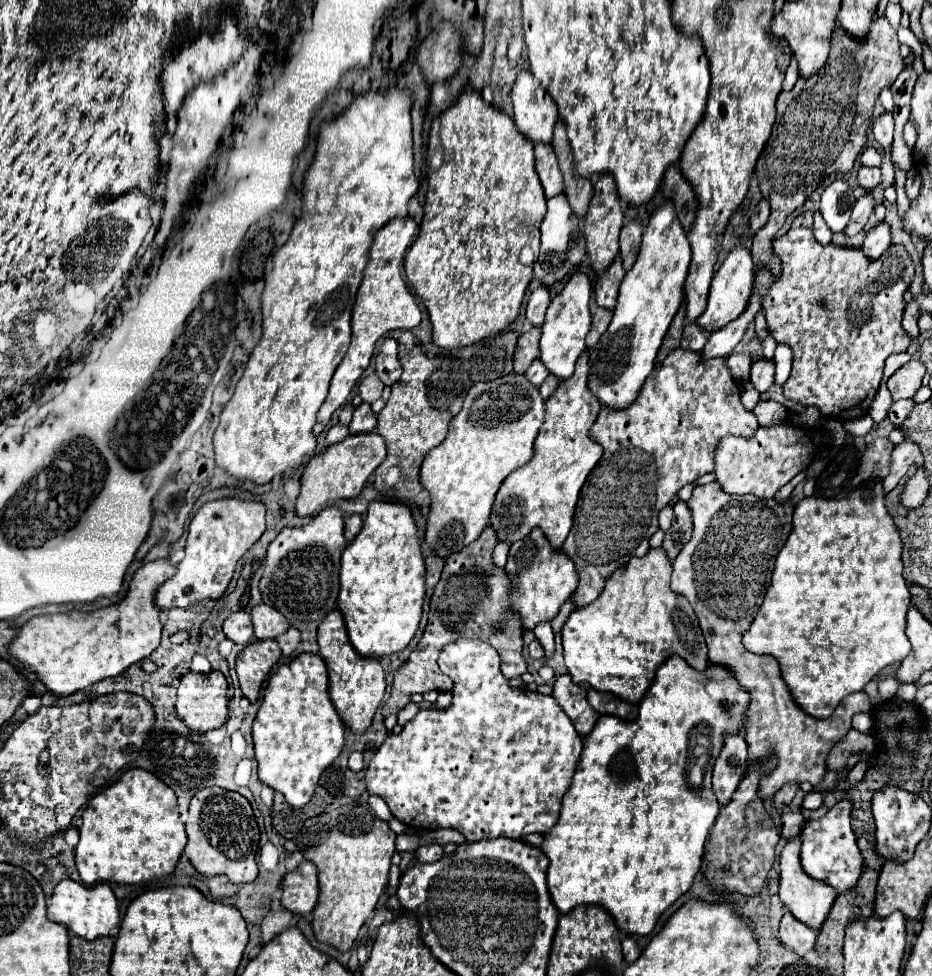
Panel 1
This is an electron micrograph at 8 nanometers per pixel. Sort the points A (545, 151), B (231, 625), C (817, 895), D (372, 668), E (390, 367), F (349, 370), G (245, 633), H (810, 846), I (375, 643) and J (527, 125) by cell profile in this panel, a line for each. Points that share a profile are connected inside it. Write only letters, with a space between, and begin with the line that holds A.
A
B G
C
D
E
F
H
I
J

